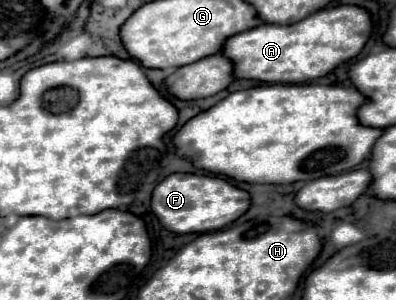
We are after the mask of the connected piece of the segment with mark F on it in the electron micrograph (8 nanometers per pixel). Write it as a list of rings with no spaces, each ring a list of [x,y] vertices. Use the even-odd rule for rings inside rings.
[[[174,173],[152,191],[150,209],[160,225],[172,233],[208,233],[234,223],[250,207],[250,195],[220,177]]]

